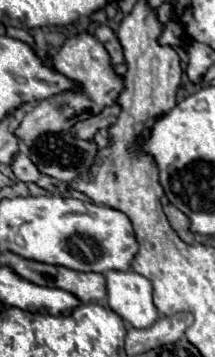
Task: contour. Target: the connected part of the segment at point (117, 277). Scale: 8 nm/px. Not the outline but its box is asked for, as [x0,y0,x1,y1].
[106,270,158,328]

